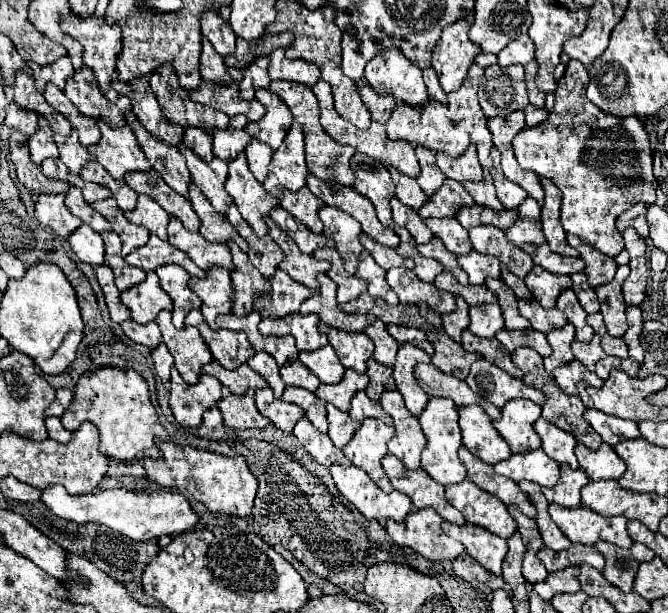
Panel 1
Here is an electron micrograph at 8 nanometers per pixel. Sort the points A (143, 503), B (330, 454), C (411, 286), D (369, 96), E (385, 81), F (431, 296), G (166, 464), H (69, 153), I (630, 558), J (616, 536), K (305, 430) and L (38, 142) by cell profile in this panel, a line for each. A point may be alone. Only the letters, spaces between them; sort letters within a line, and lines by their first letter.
A
B K
C F
D
E
G
H
I
J
L

